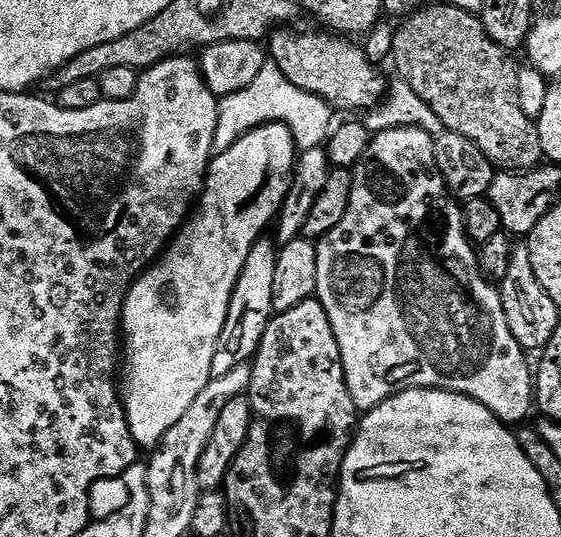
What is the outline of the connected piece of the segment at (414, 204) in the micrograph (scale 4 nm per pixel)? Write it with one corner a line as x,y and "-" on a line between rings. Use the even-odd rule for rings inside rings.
394,127
391,130
380,131
371,137
368,148
364,152
364,156
360,156
360,160
352,168
352,196
348,200
348,212
344,212
344,220
340,220
340,224
336,224
336,228
332,228
332,232
325,234
323,238
317,239
316,245
316,297
319,302
324,304
324,312
328,312
328,320
332,320
332,332
336,332
336,344
340,344
340,356
342,357
342,367
346,373
346,383
348,384
348,392
352,392
352,400
356,404
359,412
365,412
376,408
384,400
388,400
393,394
399,394
405,390
447,390
448,392
456,392
468,396
472,400
476,400
480,404
484,404
484,408
488,408
501,422
507,424
515,424
514,422
522,422
530,414
530,406
536,402
536,378
532,373
532,362
528,359
527,351
522,349
521,344
516,340
516,336
512,336
512,328
508,328
508,316
504,316
504,304
502,303
502,292
497,285
494,286
488,279
482,275
482,266
478,263
478,254
475,243
466,232
466,220
463,214
463,207
459,205
453,194
450,193
446,186
445,180
438,171
436,164
436,152
434,151
435,137
426,131
422,131
418,127

